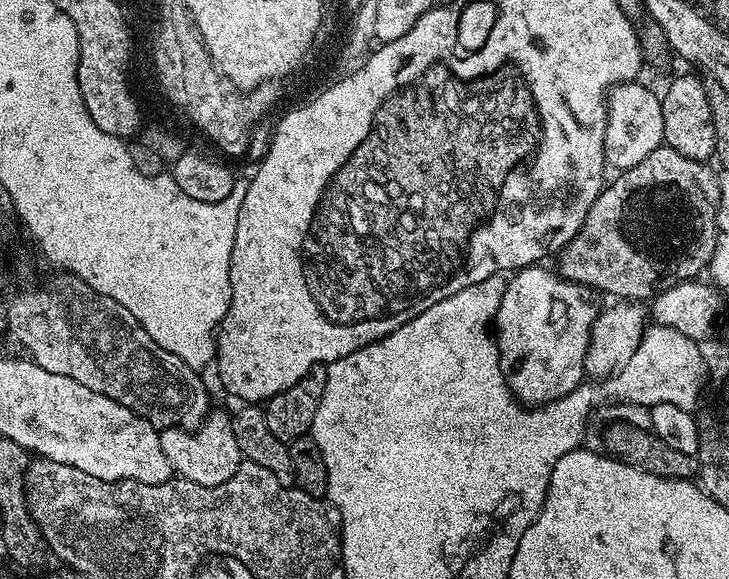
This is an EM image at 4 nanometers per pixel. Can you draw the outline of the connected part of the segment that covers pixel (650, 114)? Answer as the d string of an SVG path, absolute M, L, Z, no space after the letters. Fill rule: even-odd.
M640 83L617 84L608 93L604 159L609 169L623 170L630 166L638 166L638 162L642 162L642 158L646 158L646 154L654 154L654 150L664 144L660 96L652 93L646 85Z

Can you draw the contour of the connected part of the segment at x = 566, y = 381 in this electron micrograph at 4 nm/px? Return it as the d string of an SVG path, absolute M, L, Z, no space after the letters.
M544 266L519 269L508 280L506 294L502 294L502 306L498 306L496 311L494 339L500 352L502 374L516 399L525 406L554 402L570 394L570 390L586 380L583 363L586 359L587 343L590 342L591 327L594 326L598 313L595 300L597 297L588 285L575 284L555 271L552 272L547 272Z

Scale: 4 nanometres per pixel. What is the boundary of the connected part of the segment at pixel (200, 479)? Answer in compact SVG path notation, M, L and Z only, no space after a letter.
M216 410L209 411L204 423L195 430L177 427L163 429L160 432L160 441L166 458L170 458L173 473L181 480L198 482L198 486L218 486L222 482L226 482L238 470L242 459L238 450L238 438L234 438L229 413L216 412Z

